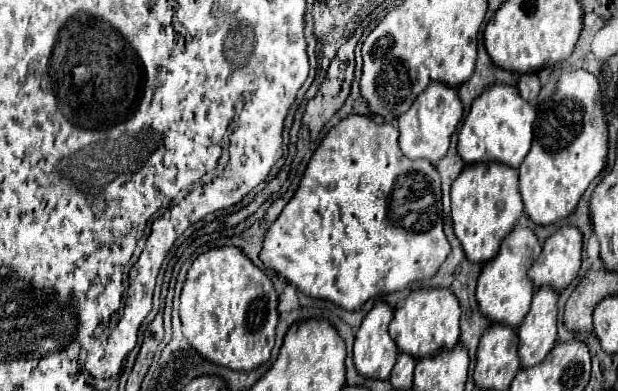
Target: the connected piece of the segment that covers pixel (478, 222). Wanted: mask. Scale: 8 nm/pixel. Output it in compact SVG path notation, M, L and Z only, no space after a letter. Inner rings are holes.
M503 163L467 165L451 185L453 231L471 263L491 261L497 255L503 237L515 227L521 213L523 201L517 187L517 171Z

